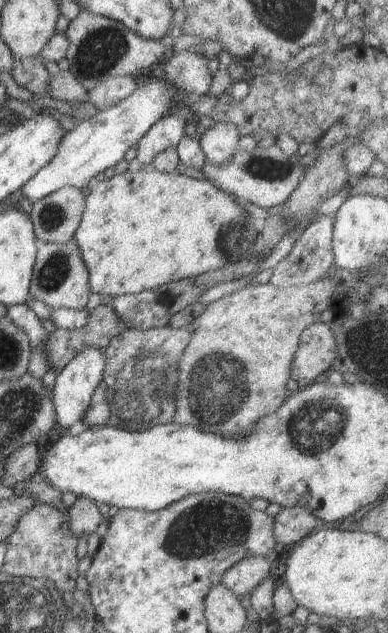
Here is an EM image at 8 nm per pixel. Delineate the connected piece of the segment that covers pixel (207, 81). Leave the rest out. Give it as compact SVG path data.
M195 51L176 52L165 58L163 71L165 80L173 85L180 94L197 93L205 96L210 92L212 75L209 74L207 59Z

